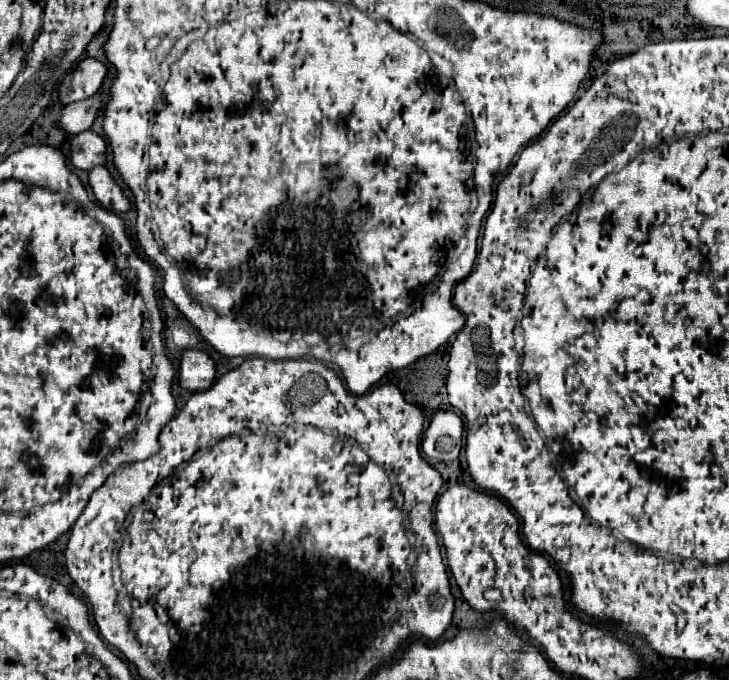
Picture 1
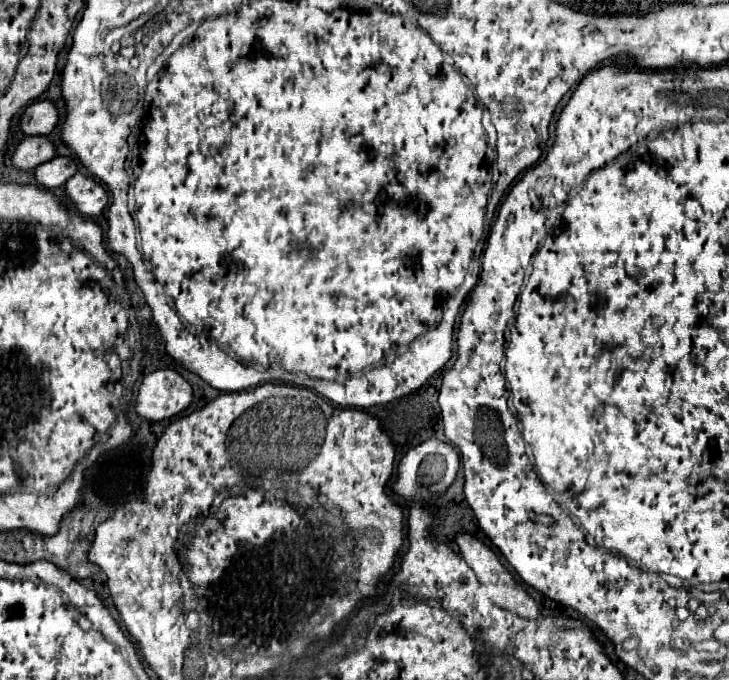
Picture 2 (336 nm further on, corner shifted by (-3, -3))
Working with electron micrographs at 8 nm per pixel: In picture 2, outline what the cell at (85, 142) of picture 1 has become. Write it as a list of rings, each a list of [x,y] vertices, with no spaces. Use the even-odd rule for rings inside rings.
[[[54,157],[36,167],[36,181],[46,189],[56,189],[62,187],[76,171],[78,165],[72,157]]]

